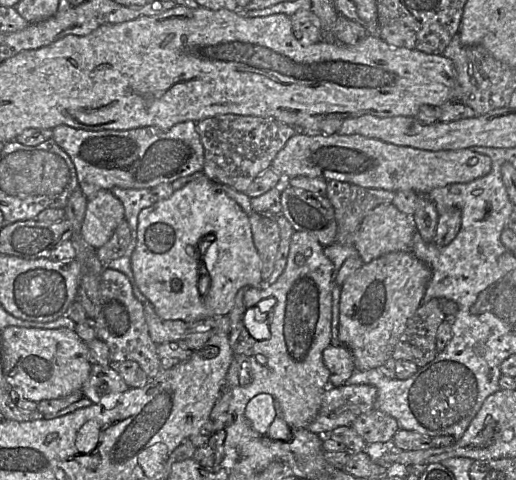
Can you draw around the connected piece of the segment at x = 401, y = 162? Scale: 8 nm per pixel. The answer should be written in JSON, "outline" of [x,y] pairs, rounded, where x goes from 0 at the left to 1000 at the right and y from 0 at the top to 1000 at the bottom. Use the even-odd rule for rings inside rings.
{"outline":[[[574,277],[539,317],[523,350],[543,363],[548,377],[591,367],[764,402],[800,398],[810,406],[828,408],[843,392],[880,381],[907,381],[940,367],[952,354],[952,331],[907,308],[837,317],[769,304],[698,281],[595,283]]]}

